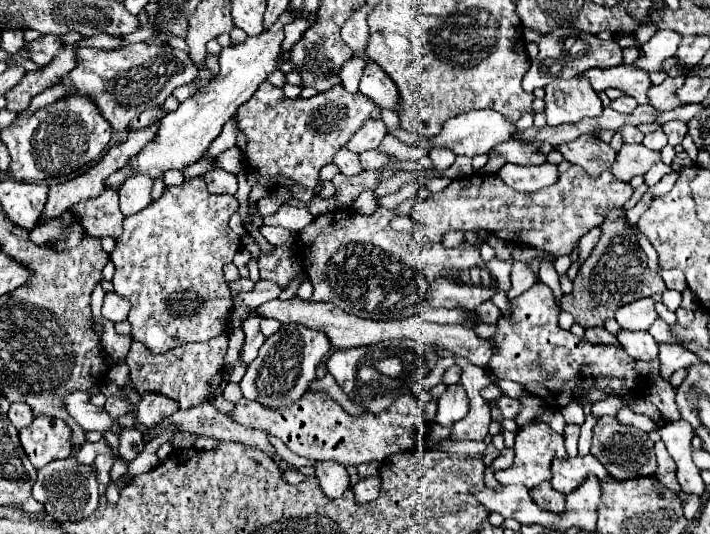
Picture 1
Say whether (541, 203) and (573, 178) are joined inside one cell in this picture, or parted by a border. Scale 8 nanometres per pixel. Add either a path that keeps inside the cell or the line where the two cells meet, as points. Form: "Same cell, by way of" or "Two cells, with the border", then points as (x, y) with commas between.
Same cell, by way of (555, 193)

